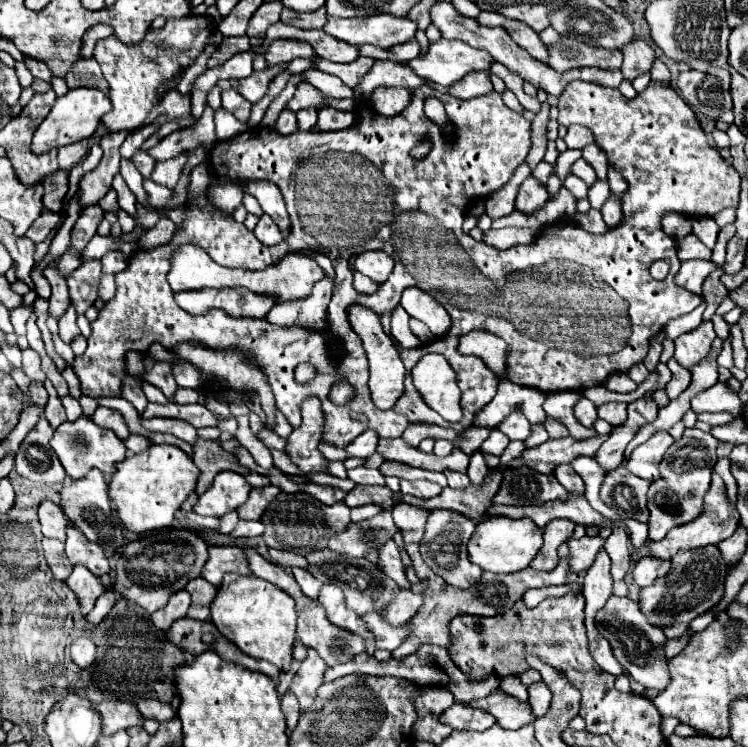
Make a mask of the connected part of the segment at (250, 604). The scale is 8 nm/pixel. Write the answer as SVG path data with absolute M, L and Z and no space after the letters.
M226 574L218 586L214 604L210 604L210 622L224 638L234 642L248 656L256 660L268 660L282 672L290 668L290 650L296 638L296 610L294 600L278 586L256 576Z

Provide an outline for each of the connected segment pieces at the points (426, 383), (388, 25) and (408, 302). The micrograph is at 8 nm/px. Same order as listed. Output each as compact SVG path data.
M426 354L412 370L414 386L424 396L426 404L448 422L462 418L460 388L456 374L442 354Z
M378 14L378 16L368 16L368 18L328 16L328 22L322 30L348 44L374 44L380 48L392 48L396 44L404 44L412 40L418 28L408 18Z
M406 288L400 304L414 318L424 322L434 336L444 336L450 328L450 316L446 308L428 292L420 288Z

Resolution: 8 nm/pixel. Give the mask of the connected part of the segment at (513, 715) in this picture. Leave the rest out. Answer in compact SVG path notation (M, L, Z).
M500 688L490 692L490 696L484 696L482 700L472 700L468 704L474 708L480 708L484 712L490 712L496 718L496 722L506 730L516 730L522 724L534 722L530 704L520 702L518 698L502 692Z

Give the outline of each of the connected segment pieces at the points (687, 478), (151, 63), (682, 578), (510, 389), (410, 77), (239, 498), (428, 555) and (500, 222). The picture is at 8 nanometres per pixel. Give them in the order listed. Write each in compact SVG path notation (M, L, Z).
M686 430L686 434L666 450L664 460L660 462L660 478L652 482L648 488L650 540L662 540L662 536L666 536L670 528L686 524L702 512L704 494L710 488L710 476L717 460L714 454L717 446L714 445L714 438L710 440L710 434L702 434L698 430Z
M190 14L186 18L170 18L162 30L150 30L146 38L136 46L126 46L114 36L100 40L94 48L94 60L100 64L102 74L110 84L108 96L112 102L112 110L102 116L102 126L108 132L138 128L148 116L148 112L158 104L158 84L170 80L176 72L188 68L206 48L208 36L214 32L214 28L216 22L210 16Z
M716 546L678 552L672 558L672 564L678 564L678 568L666 576L666 582L662 586L648 586L638 594L638 606L642 608L642 614L650 624L658 628L670 628L674 622L692 622L696 616L716 606L724 596L726 564Z
M502 380L498 386L498 394L494 400L476 416L476 426L498 426L512 410L520 410L530 424L544 424L546 412L544 412L544 400L546 394L534 388L524 388L512 382Z
M376 60L374 66L364 74L362 82L358 84L358 88L354 90L358 96L362 96L364 100L370 100L370 92L374 92L372 88L378 86L404 86L404 88L420 88L428 84L426 80L416 76L416 72L410 72L410 68L406 68L406 64L402 62L388 62L388 60Z
M232 470L220 472L214 478L212 486L194 504L194 512L200 516L222 518L226 512L236 510L248 500L250 488L252 486L246 482L242 474L232 472Z
M432 510L428 516L428 526L420 544L420 554L422 560L432 568L434 574L442 576L446 584L450 586L458 586L458 588L470 588L476 584L476 580L480 578L482 570L474 564L470 564L468 560L468 552L466 552L466 544L472 536L472 532L476 530L478 520L470 520L466 516L460 516L454 510Z
M562 186L550 200L538 208L534 216L522 216L522 212L512 212L510 216L498 218L492 222L492 228L504 228L504 226L520 226L520 228L532 228L532 230L542 230L550 224L554 224L558 218L570 218L576 214L576 200L566 188Z

